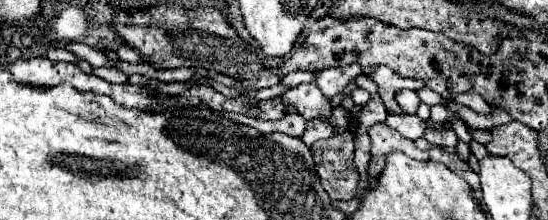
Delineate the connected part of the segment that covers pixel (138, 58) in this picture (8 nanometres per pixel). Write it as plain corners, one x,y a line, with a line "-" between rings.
125,46
117,50
117,56
119,56
123,62
129,62
129,64
133,64
133,62
147,62
147,58
143,58
143,56
139,54
139,50
125,48

